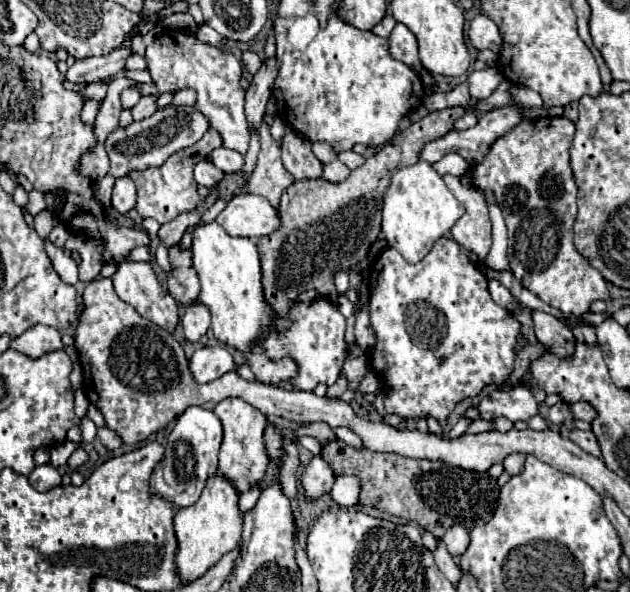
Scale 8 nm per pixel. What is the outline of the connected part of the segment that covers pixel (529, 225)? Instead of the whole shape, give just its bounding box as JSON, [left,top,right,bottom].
[470,118,608,314]

